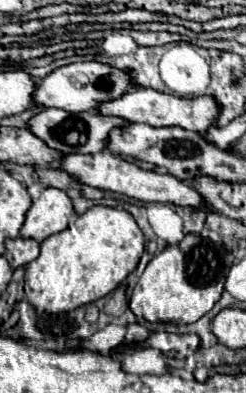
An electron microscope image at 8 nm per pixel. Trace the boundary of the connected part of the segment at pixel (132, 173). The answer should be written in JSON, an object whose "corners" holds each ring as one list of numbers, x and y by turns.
{"corners":[[109,151,103,153,93,153,93,155,81,155,81,153,69,153,63,155,63,161,59,161,59,169,67,171,73,179,77,179,83,185,91,185,103,191,113,191,113,193,121,193,145,203,151,201,159,201,159,203,173,203,173,205,189,205,195,209,203,207,203,199,199,197,199,193,189,187,185,181,179,181,173,175,159,175,153,171,143,171,137,165,125,161,123,157,117,157]]}

